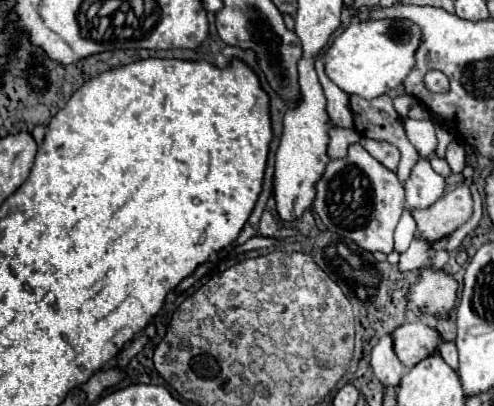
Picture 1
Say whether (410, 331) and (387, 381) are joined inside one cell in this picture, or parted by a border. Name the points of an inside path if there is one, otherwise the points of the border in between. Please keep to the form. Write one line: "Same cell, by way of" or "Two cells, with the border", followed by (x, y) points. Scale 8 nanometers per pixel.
Two cells, with the border (391, 334), (393, 341), (393, 350), (395, 351), (396, 357), (398, 357), (400, 363), (402, 363), (402, 365), (404, 365), (406, 369)

